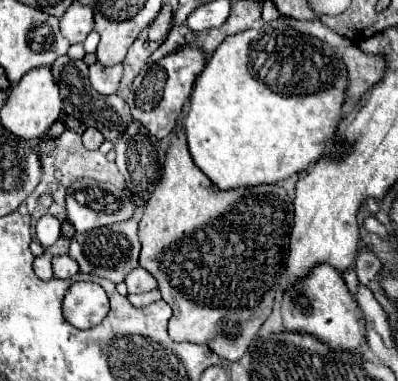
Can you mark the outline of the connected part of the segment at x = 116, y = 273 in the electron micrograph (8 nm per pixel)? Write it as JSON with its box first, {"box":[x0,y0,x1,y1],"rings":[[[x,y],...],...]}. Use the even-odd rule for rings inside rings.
{"box":[68,214,142,284],"rings":[[[134,214],[132,218],[118,222],[114,226],[108,226],[108,228],[90,230],[86,234],[74,234],[74,238],[70,240],[68,256],[78,262],[80,272],[92,274],[98,278],[106,278],[106,280],[118,284],[126,278],[126,274],[130,274],[138,266],[138,256],[140,256],[140,248],[142,248],[140,236],[138,236],[138,222],[140,222],[140,218],[138,218],[138,214]]]}

